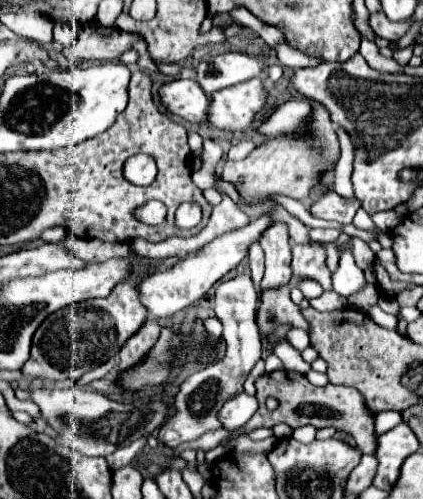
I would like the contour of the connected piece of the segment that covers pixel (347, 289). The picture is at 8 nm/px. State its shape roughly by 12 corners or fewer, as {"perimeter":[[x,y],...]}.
{"perimeter":[[347,247],[333,273],[333,291],[347,297],[365,283]]}

